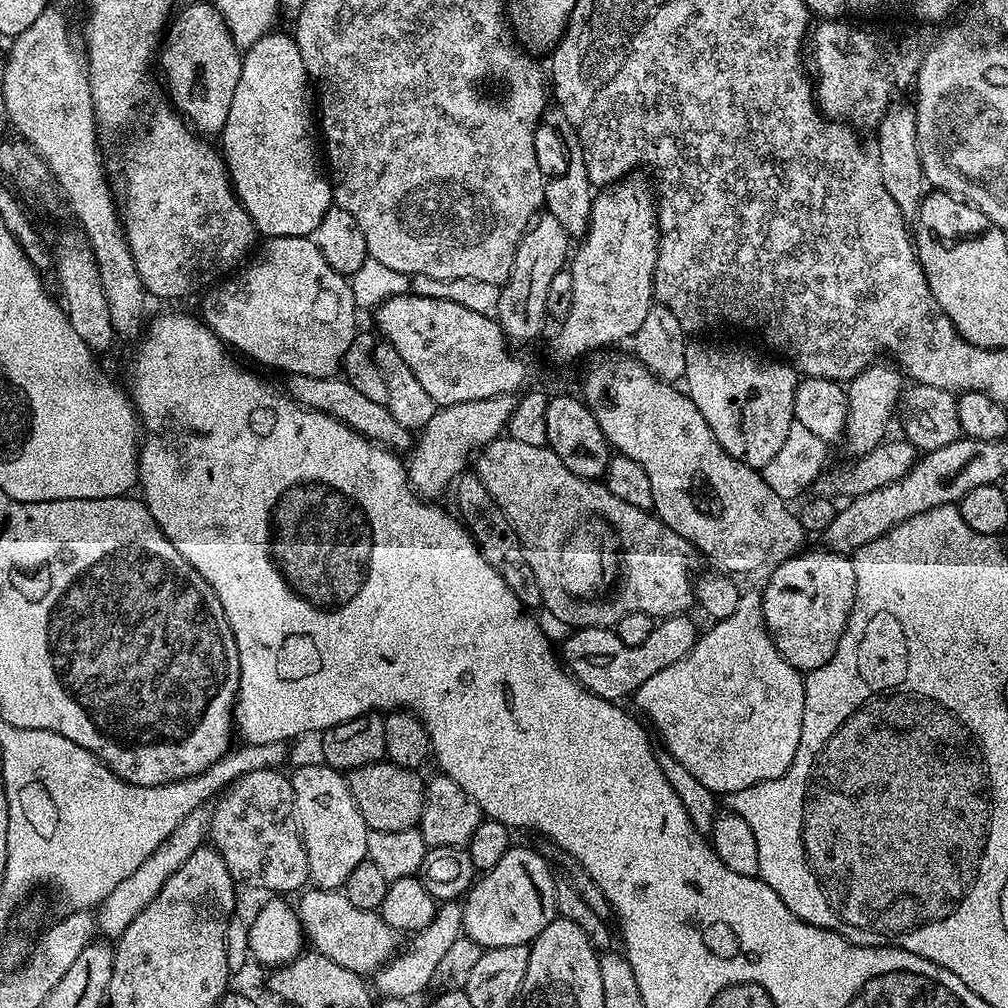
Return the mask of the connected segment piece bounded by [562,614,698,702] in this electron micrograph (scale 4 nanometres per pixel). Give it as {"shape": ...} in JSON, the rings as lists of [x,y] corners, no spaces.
{"shape":[[[681,614],[661,619],[642,646],[626,646],[612,628],[577,628],[564,644],[562,663],[588,692],[604,700],[623,701],[623,696],[635,694],[646,678],[666,670],[670,662],[678,662],[696,645],[698,631],[688,618]]]}

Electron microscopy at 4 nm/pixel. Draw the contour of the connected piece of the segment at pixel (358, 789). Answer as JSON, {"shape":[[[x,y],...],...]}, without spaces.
{"shape":[[[387,762],[371,764],[365,768],[347,773],[348,789],[369,830],[374,832],[378,830],[410,830],[419,825],[424,809],[424,790],[426,787],[425,777],[422,778],[420,775],[419,771],[400,768],[396,764]]]}

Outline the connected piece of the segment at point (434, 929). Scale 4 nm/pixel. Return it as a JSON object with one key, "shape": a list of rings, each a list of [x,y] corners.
{"shape":[[[444,902],[437,907],[434,914],[434,922],[426,926],[426,930],[415,933],[408,945],[406,943],[395,953],[387,964],[382,965],[374,973],[376,979],[375,991],[381,997],[393,996],[394,998],[416,998],[416,995],[432,984],[434,970],[438,970],[438,962],[454,946],[454,942],[461,939],[464,923],[462,922],[463,907],[456,902]]]}

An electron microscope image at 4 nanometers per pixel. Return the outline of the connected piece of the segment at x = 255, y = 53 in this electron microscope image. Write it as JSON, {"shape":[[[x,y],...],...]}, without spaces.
{"shape":[[[280,31],[268,32],[243,53],[242,78],[238,78],[234,102],[230,102],[230,114],[226,114],[226,126],[222,133],[222,155],[228,168],[228,177],[232,179],[232,189],[240,205],[256,224],[257,233],[268,238],[311,237],[318,222],[322,222],[329,208],[333,207],[332,185],[322,167],[321,149],[320,152],[316,149],[318,124],[314,119],[314,100],[310,95],[306,62],[302,62],[302,54],[295,39],[289,33],[287,36]]]}

